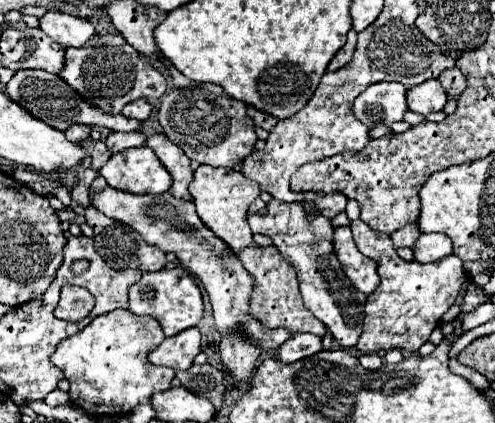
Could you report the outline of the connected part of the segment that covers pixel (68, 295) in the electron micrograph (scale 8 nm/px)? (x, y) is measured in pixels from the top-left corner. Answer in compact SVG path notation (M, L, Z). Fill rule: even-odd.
M65 285L61 289L61 301L59 301L54 315L58 319L65 319L65 321L71 321L71 313L83 313L83 309L91 311L93 309L93 295L89 293L87 297L87 289L83 287L75 287L75 285Z

